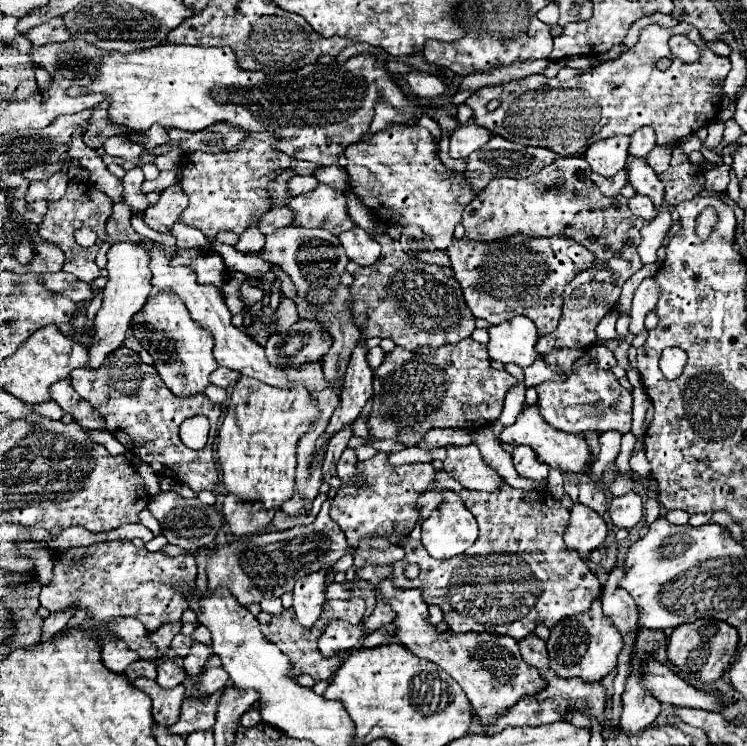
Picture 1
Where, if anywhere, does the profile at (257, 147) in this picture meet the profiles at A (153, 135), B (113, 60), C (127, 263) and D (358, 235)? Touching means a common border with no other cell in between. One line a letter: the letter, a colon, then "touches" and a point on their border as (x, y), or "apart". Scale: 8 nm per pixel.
A: apart
B: touches (283, 150)
C: apart
D: apart

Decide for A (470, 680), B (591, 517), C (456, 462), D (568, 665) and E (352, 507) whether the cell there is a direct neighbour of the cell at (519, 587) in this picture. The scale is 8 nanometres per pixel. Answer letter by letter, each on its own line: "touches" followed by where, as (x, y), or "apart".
A: touches (403, 587)
B: touches (567, 545)
C: touches (485, 490)
D: touches (576, 614)
E: touches (411, 530)

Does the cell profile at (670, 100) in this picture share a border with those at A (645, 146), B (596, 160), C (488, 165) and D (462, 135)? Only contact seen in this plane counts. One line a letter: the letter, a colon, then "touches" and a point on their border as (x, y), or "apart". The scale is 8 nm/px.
A: touches (651, 127)
B: touches (604, 139)
C: touches (526, 144)
D: touches (483, 127)

